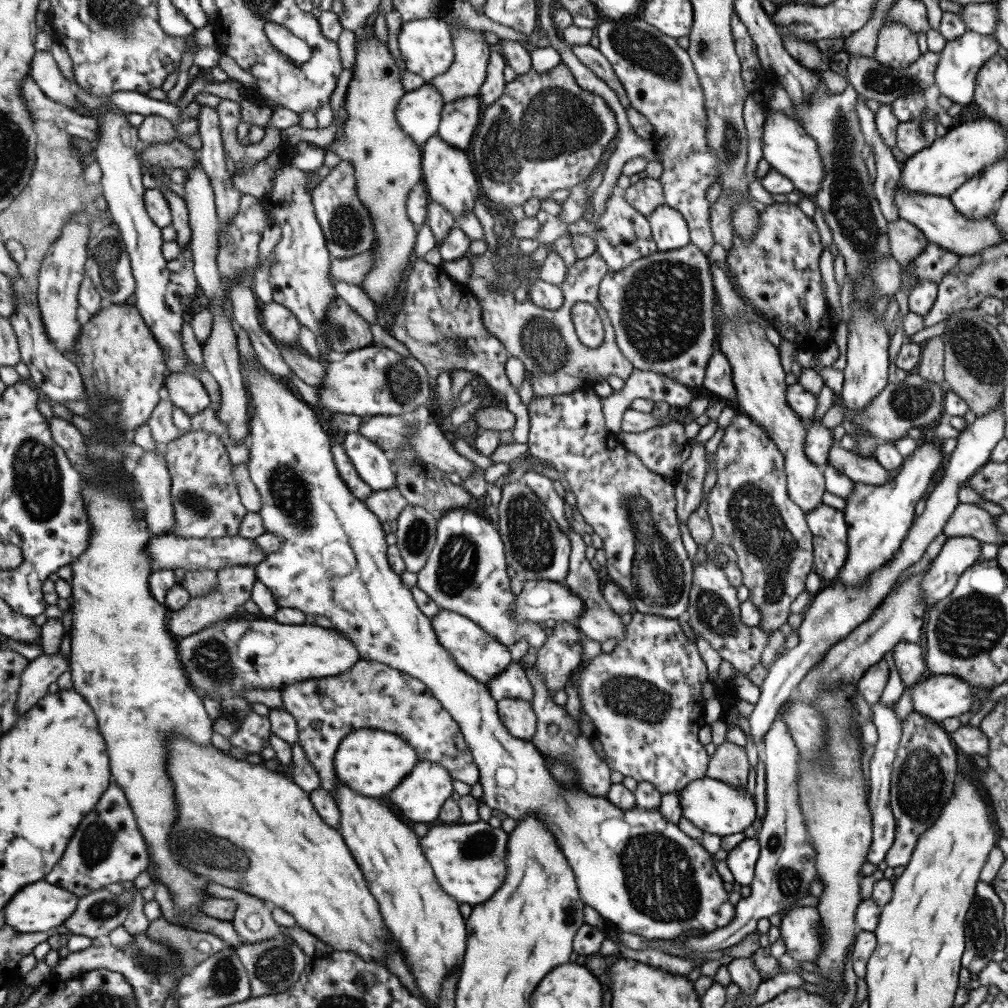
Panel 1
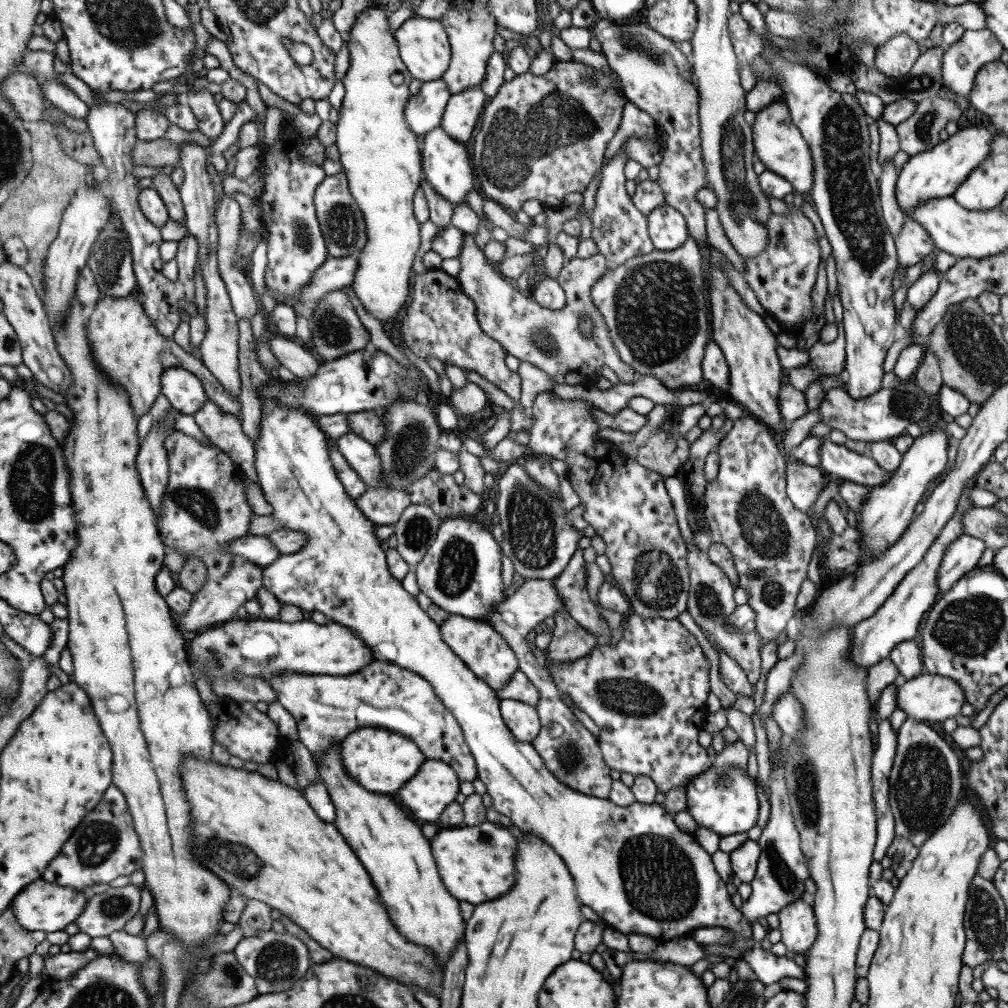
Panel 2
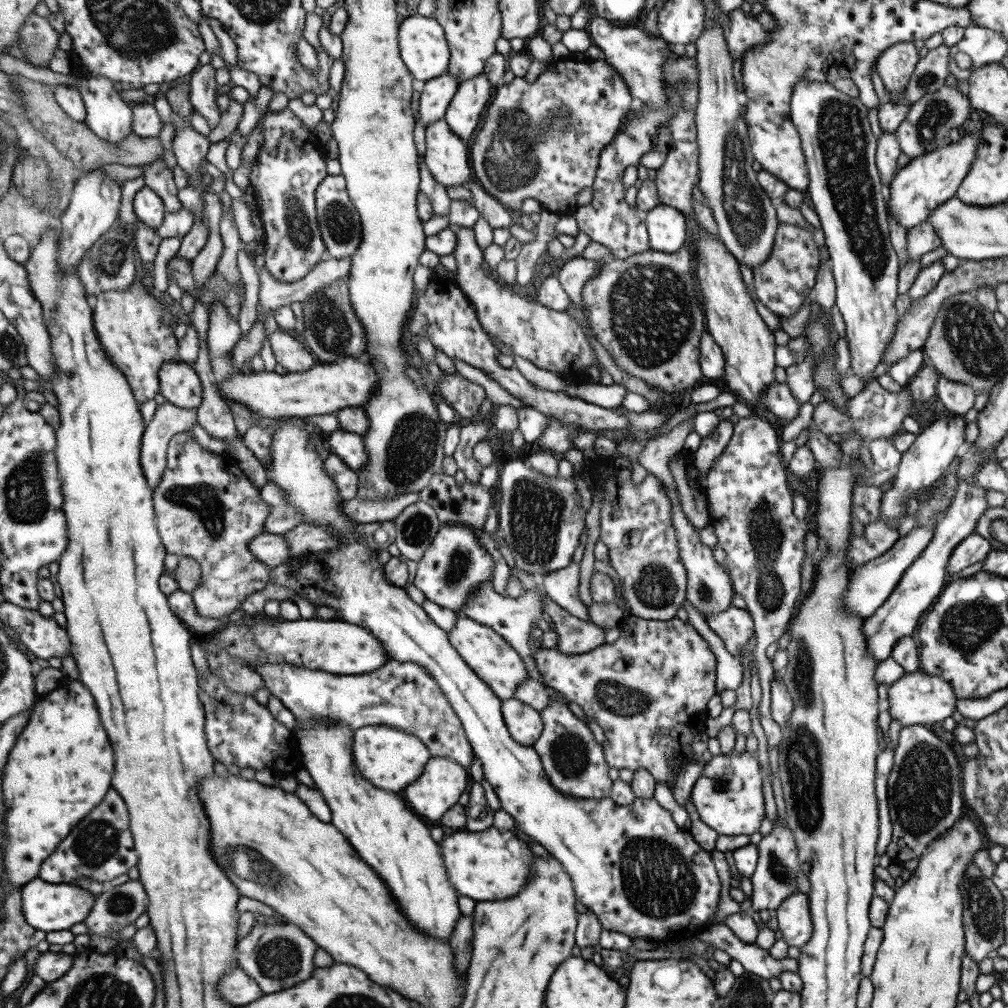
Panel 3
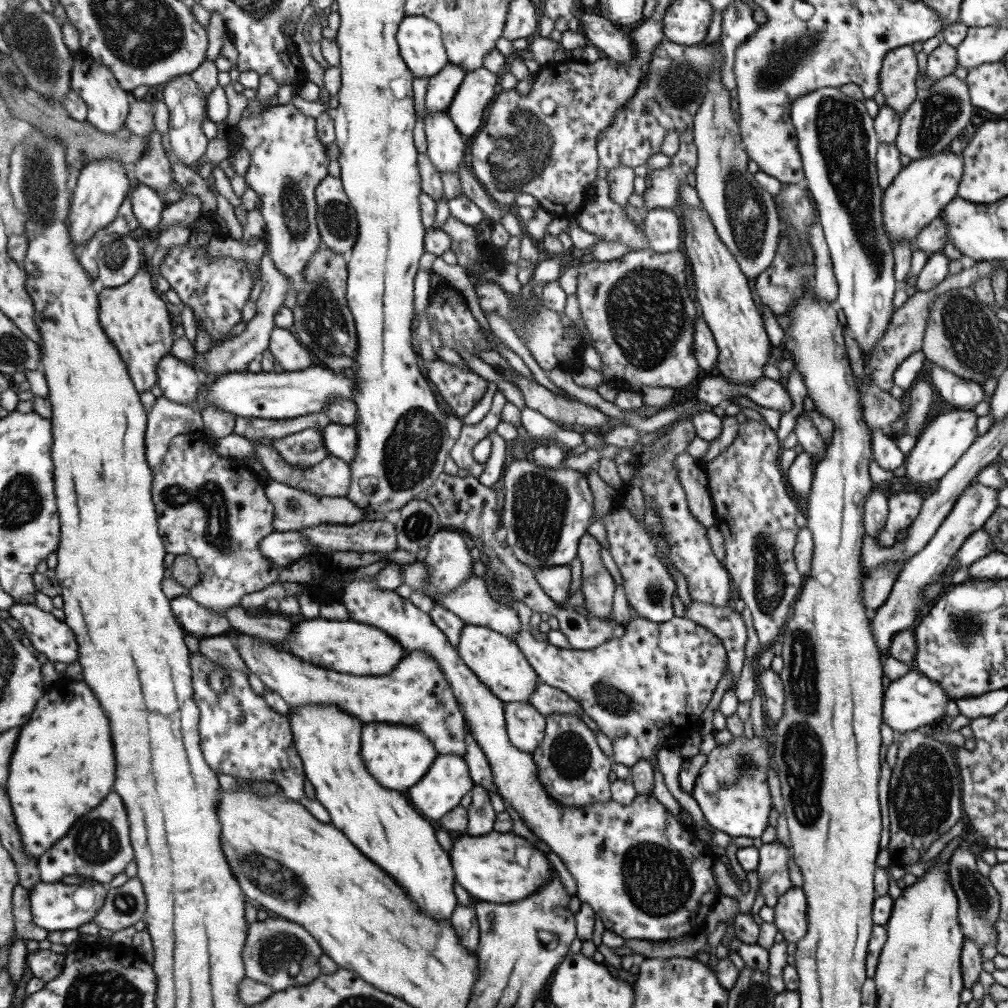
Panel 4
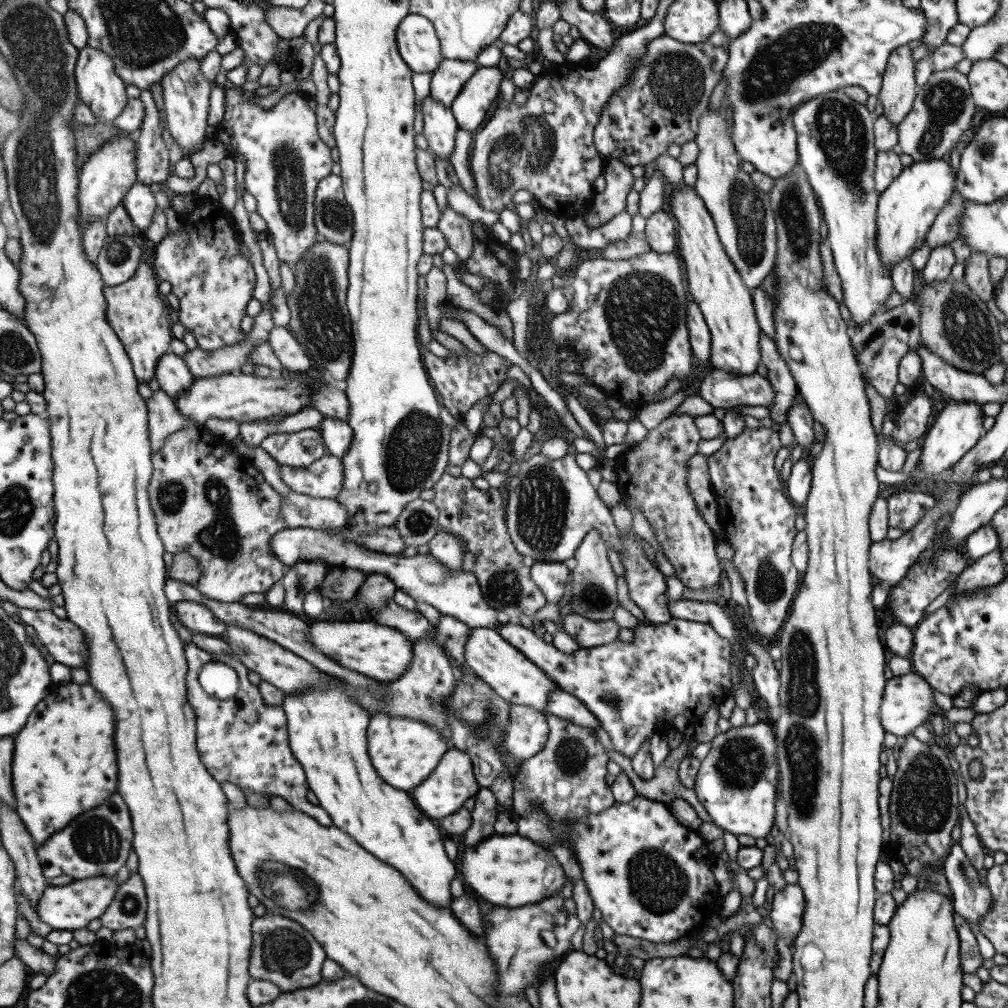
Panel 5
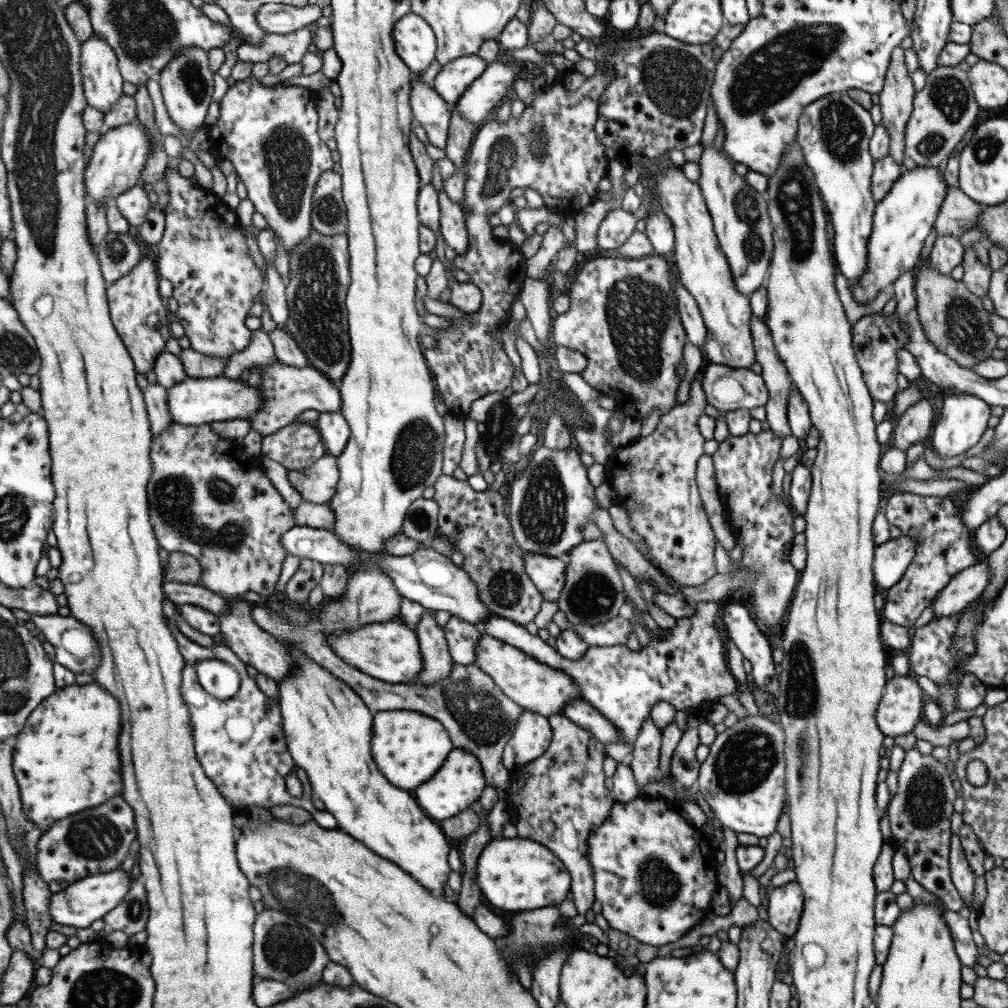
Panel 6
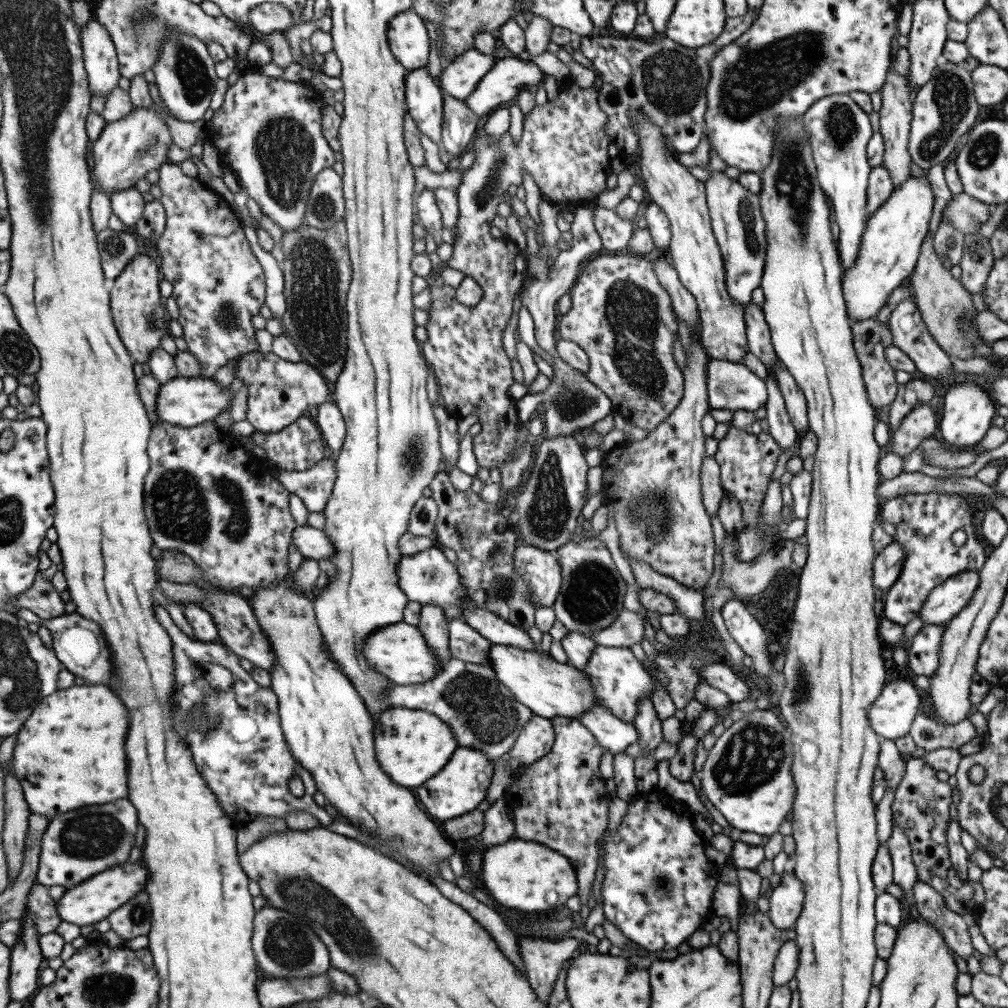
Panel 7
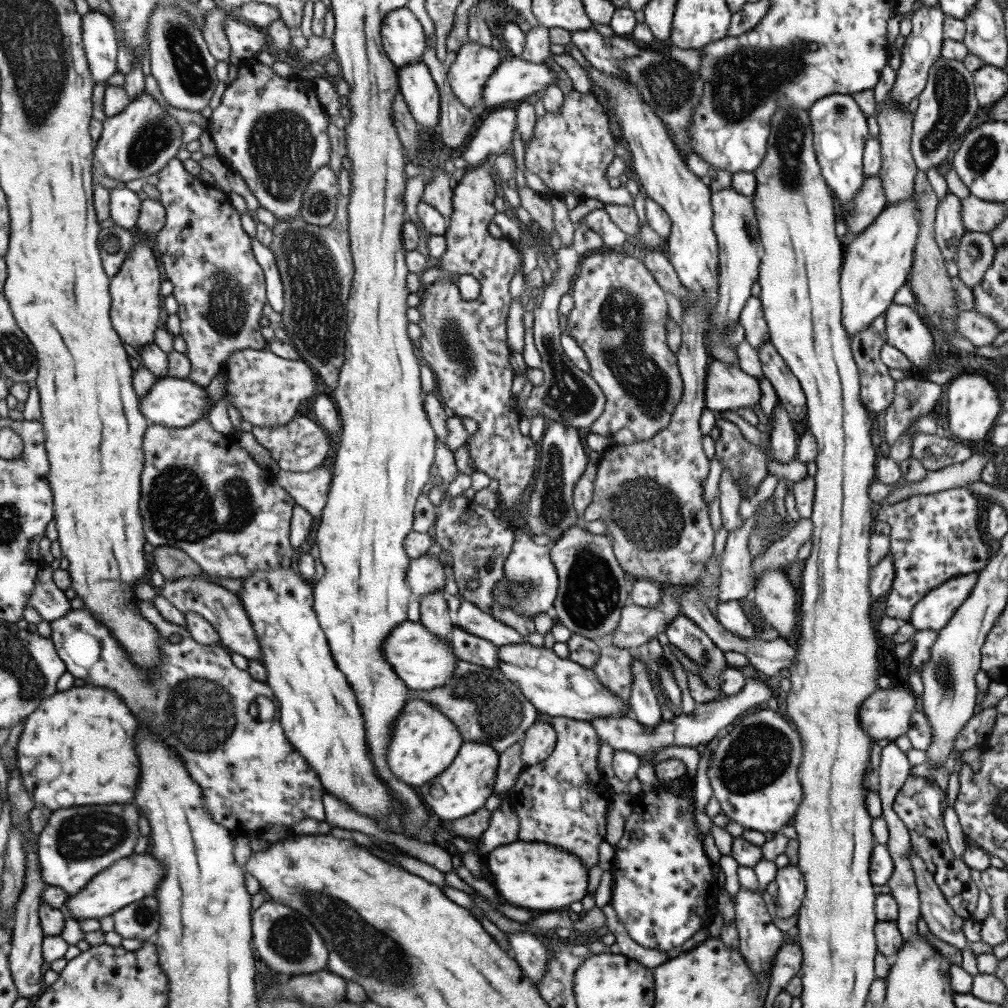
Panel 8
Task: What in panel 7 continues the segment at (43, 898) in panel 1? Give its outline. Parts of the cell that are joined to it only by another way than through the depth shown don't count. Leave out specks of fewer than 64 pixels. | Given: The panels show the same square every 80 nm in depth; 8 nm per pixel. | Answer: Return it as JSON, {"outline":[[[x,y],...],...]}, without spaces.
{"outline":[[[141,859],[105,869],[102,873],[81,883],[79,887],[66,890],[56,903],[59,914],[64,921],[74,922],[79,926],[101,922],[109,918],[117,909],[122,908],[124,904],[135,899],[141,891],[145,891],[151,874],[150,868]]]}

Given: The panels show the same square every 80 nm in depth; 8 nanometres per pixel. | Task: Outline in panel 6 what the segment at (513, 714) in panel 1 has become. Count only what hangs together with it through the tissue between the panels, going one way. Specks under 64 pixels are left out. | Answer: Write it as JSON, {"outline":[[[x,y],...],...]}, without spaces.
{"outline":[[[523,709],[515,723],[510,739],[503,747],[502,765],[509,771],[517,764],[525,764],[526,762],[539,757],[549,746],[551,737],[552,732],[548,720],[540,714]]]}

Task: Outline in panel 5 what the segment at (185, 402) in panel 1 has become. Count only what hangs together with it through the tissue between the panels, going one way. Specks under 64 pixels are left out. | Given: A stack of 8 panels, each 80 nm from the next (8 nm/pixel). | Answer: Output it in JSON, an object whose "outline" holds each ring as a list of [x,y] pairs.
{"outline":[[[174,353],[165,354],[159,361],[156,380],[160,389],[165,390],[175,400],[191,389],[197,378],[191,373],[187,361]]]}

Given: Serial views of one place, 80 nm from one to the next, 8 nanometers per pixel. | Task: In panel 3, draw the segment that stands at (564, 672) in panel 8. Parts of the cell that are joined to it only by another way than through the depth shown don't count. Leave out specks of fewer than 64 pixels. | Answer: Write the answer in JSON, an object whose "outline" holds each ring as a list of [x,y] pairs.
{"outline":[[[459,614],[447,636],[454,649],[466,661],[467,666],[486,683],[497,698],[500,700],[514,698],[515,689],[528,677],[527,669],[523,659],[503,640],[502,636],[499,636],[499,633]]]}

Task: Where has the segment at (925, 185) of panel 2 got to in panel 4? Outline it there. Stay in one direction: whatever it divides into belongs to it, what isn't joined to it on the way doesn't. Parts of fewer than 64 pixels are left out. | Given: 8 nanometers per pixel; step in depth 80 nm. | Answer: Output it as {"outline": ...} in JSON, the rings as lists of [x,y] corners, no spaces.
{"outline":[[[949,149],[944,151],[909,161],[883,189],[880,198],[882,227],[892,247],[898,240],[906,240],[913,245],[919,231],[937,218],[943,207],[956,197],[962,173],[962,152],[955,155]]]}

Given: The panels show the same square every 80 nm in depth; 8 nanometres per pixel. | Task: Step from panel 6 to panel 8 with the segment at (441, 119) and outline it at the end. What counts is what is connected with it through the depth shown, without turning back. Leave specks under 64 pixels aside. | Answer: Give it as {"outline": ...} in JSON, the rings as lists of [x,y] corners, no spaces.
{"outline":[[[424,62],[399,68],[401,92],[421,129],[433,134],[438,124],[439,97],[432,76]]]}

